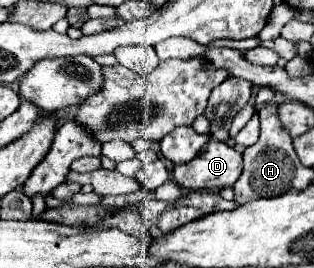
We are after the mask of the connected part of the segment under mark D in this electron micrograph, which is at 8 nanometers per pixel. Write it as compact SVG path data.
M207 141L195 159L173 167L174 181L185 189L213 189L231 187L243 169L241 153L221 141Z

